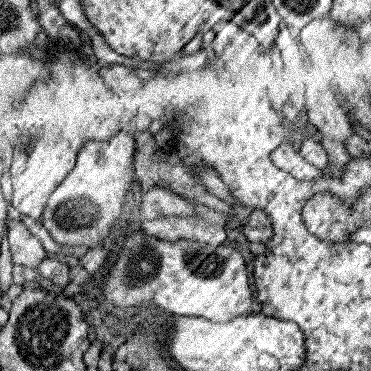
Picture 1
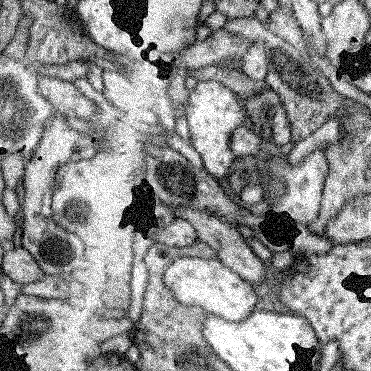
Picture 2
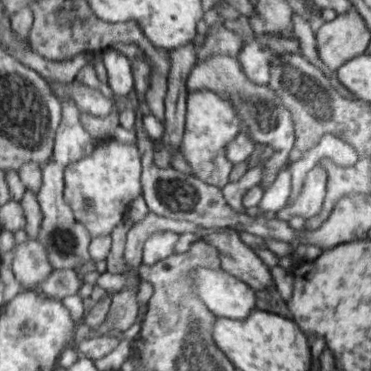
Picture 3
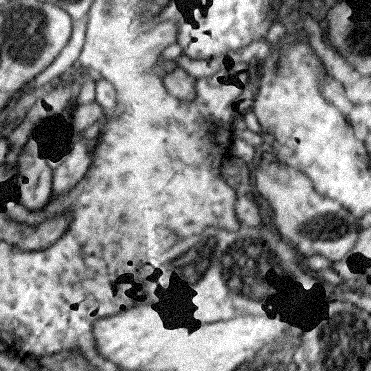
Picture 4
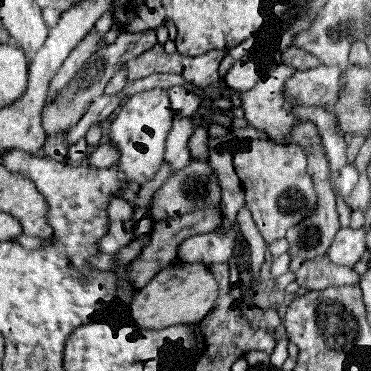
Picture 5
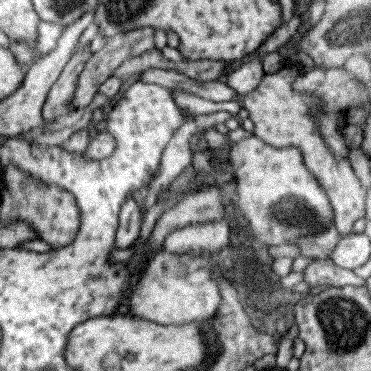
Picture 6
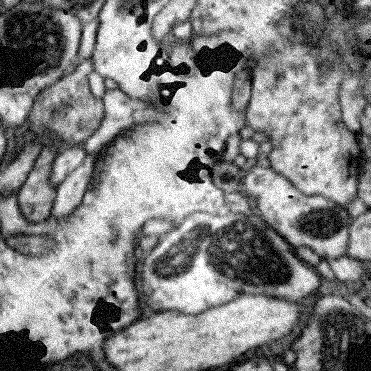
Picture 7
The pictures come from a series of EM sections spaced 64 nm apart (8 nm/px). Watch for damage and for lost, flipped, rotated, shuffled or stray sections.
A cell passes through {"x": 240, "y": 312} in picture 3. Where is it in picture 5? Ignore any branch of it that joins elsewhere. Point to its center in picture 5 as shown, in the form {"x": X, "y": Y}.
{"x": 182, "y": 293}

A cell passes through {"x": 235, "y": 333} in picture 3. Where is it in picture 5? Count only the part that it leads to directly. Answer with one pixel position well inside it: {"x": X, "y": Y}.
{"x": 117, "y": 357}

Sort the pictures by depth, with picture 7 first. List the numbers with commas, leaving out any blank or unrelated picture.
7, 4, 1, 6, 5, 2, 3

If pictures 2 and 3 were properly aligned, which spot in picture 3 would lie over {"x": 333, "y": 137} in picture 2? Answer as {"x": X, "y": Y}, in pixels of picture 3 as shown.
{"x": 333, "y": 143}

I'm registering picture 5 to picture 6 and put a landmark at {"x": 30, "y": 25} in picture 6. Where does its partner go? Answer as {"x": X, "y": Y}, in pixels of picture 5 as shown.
{"x": 30, "y": 14}

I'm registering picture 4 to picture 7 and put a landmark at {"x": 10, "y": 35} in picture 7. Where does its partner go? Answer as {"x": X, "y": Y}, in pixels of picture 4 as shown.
{"x": 5, "y": 28}

